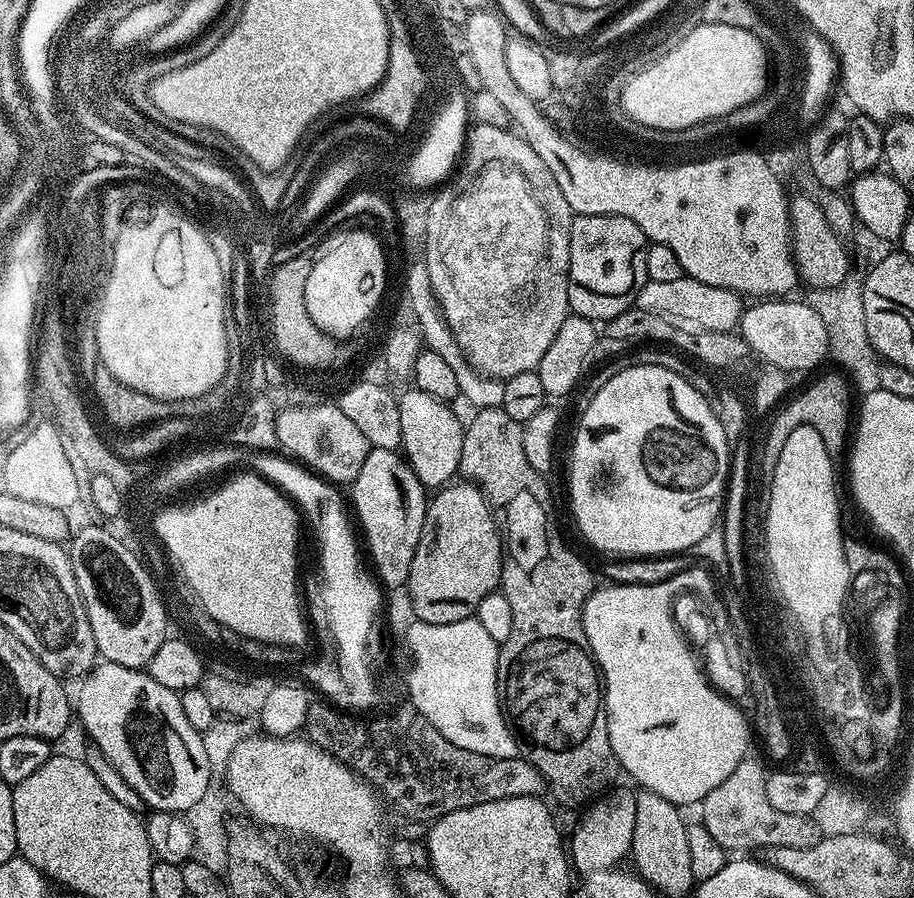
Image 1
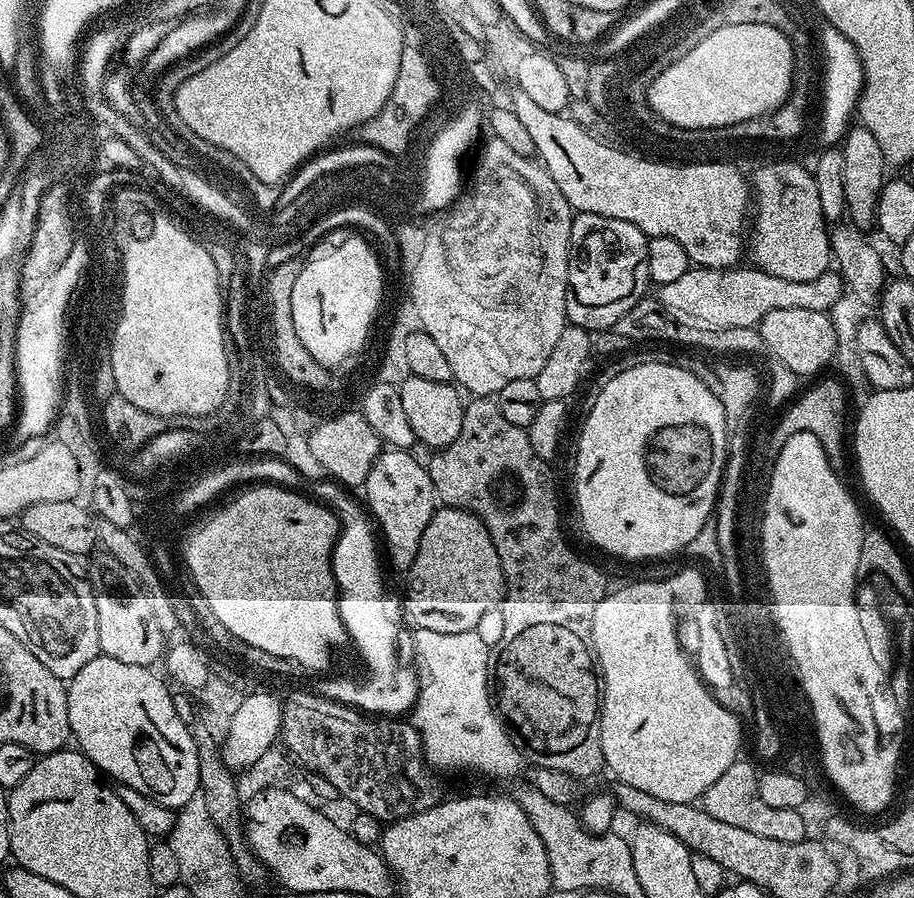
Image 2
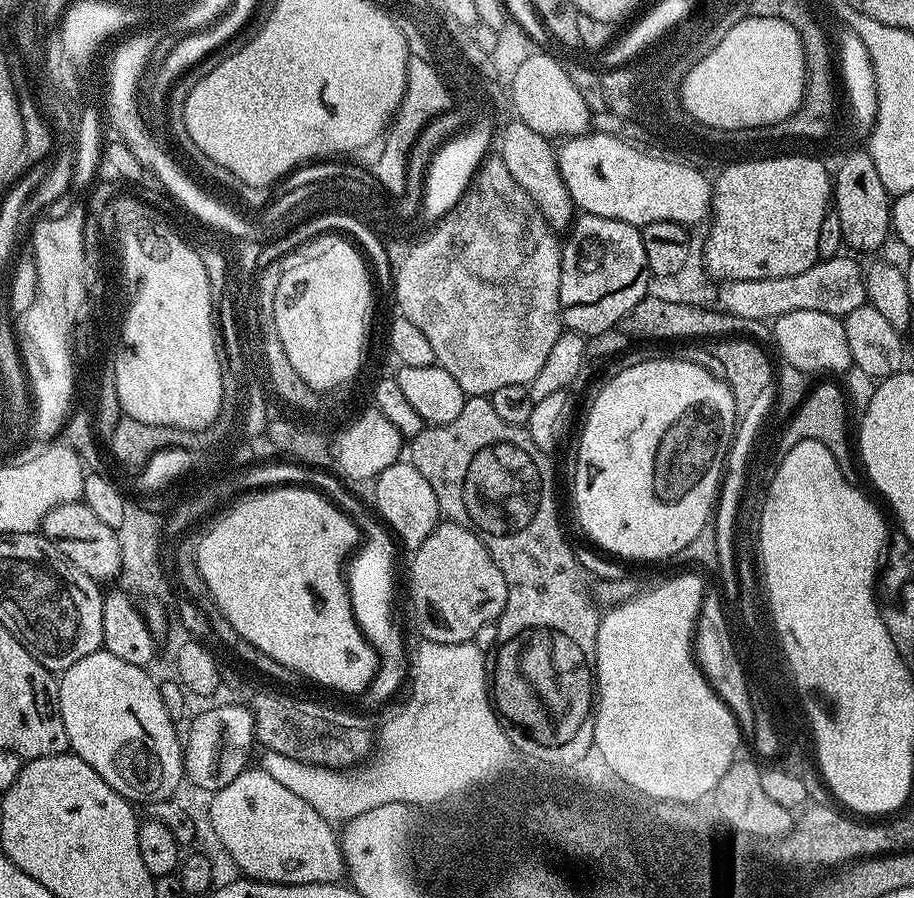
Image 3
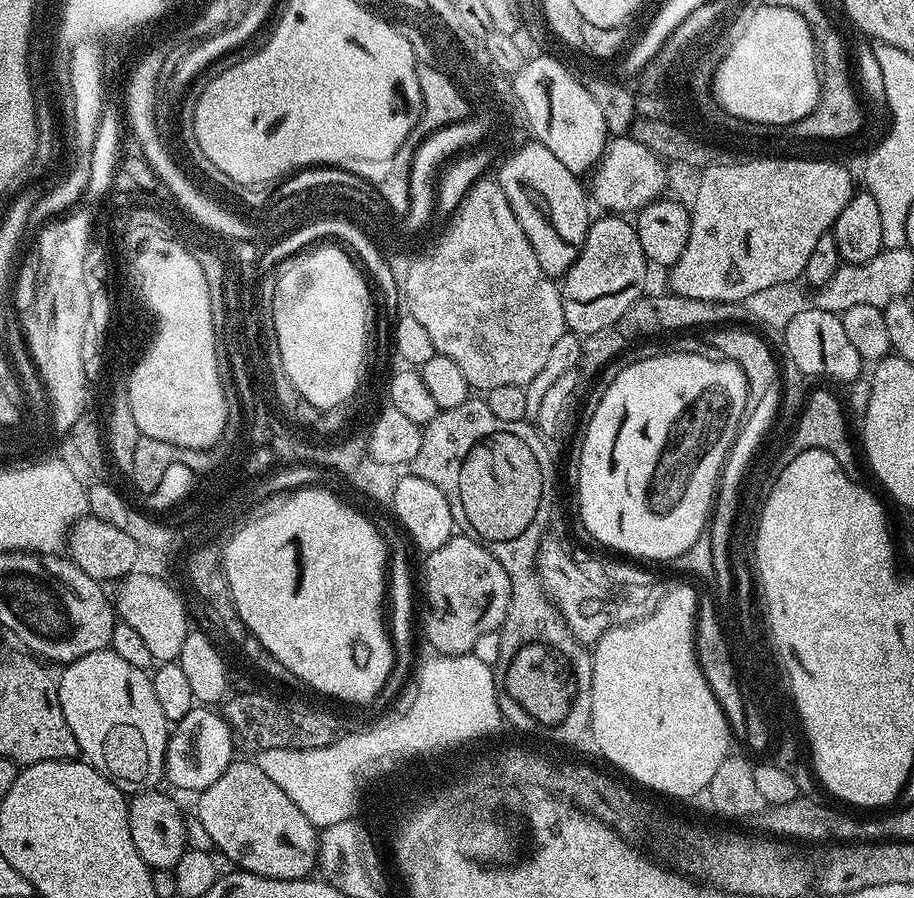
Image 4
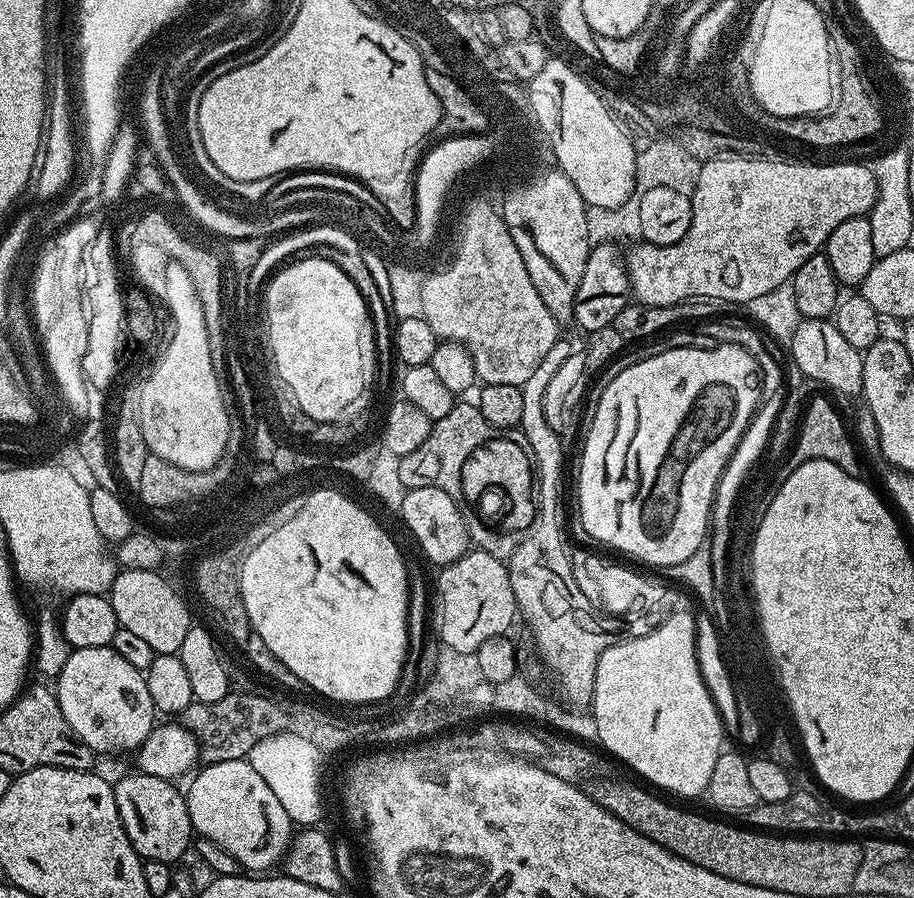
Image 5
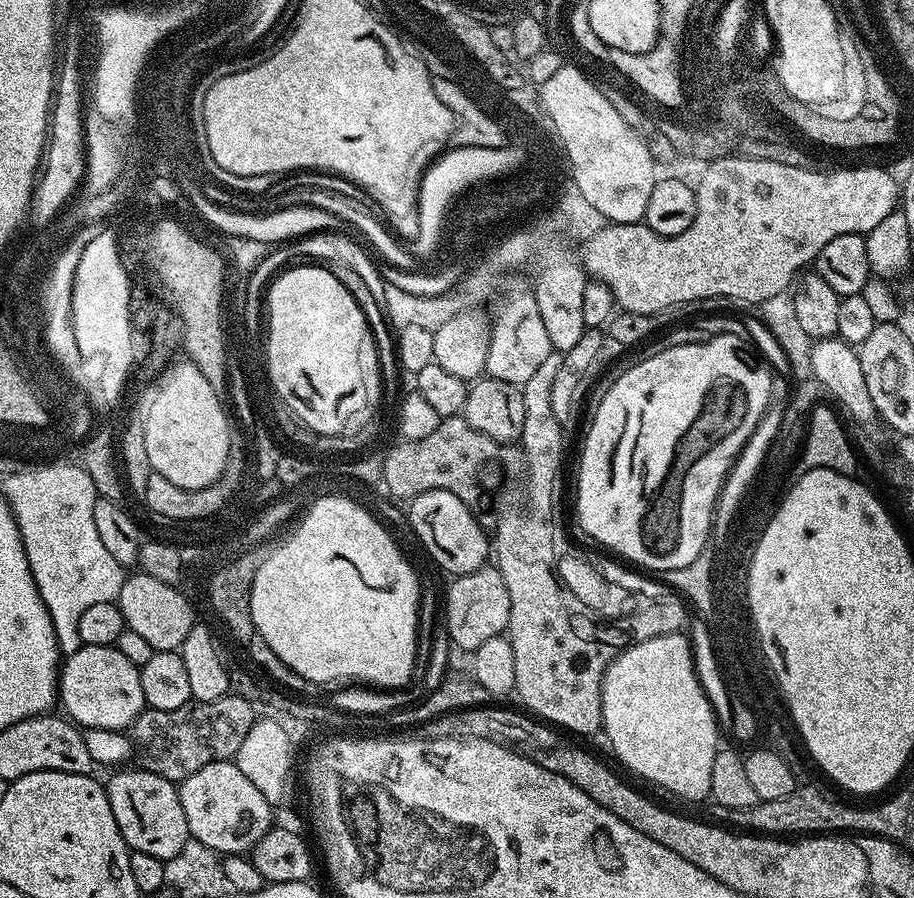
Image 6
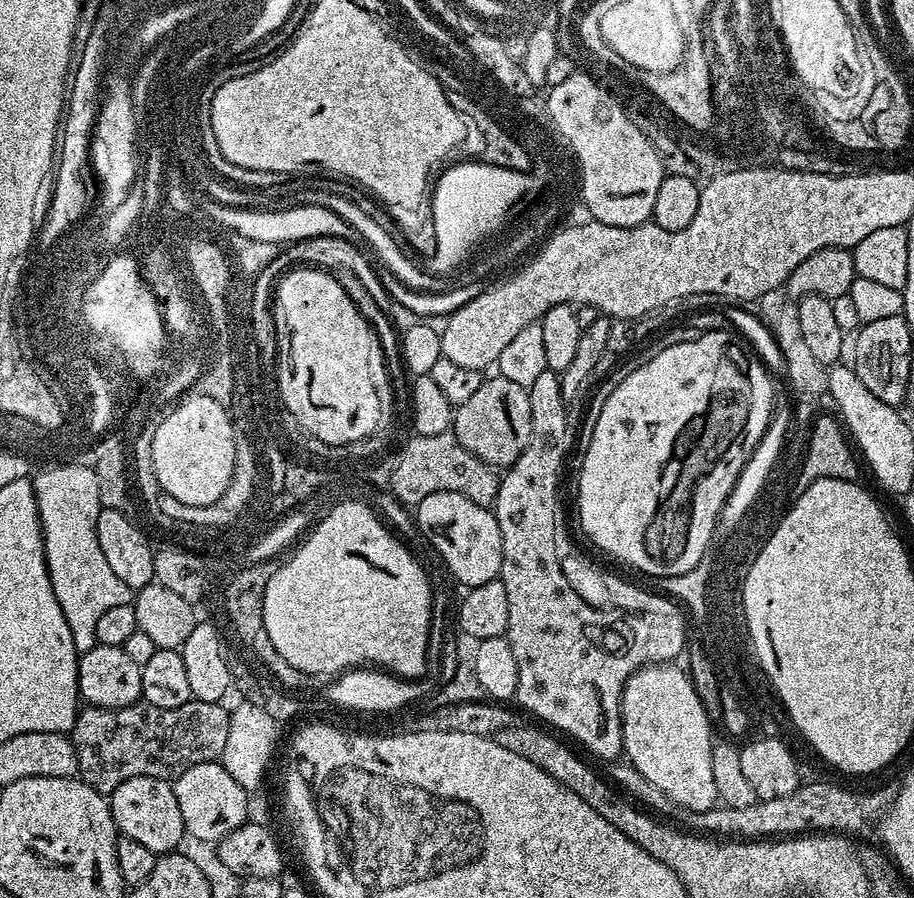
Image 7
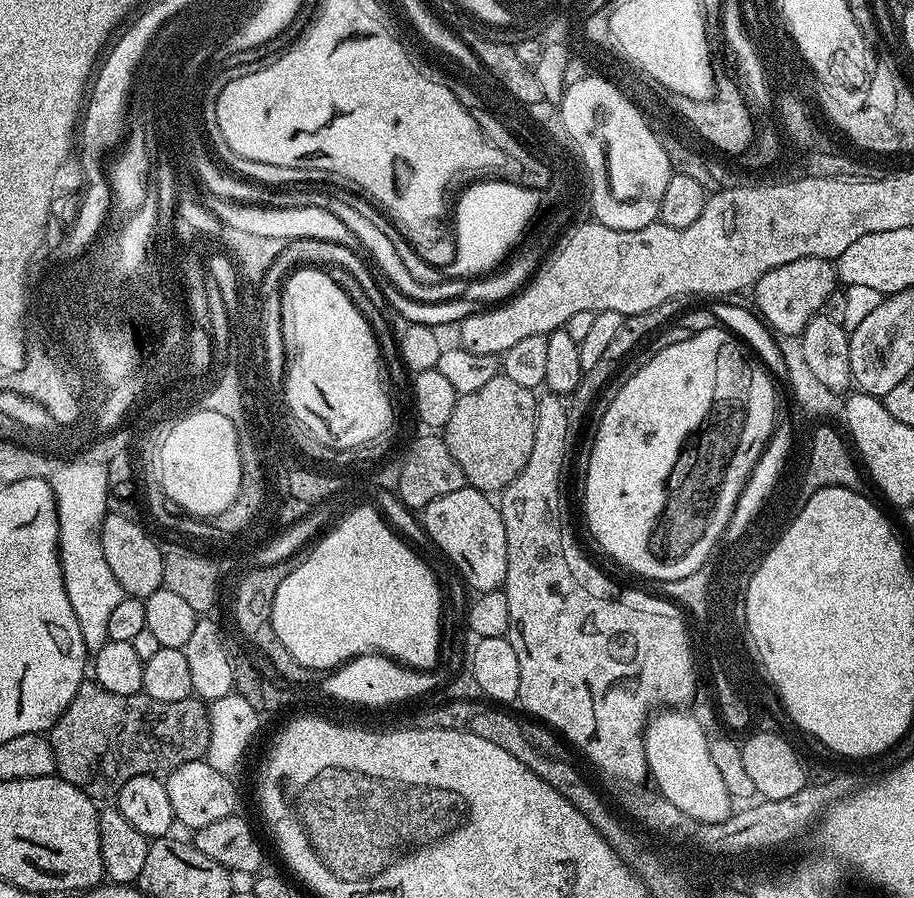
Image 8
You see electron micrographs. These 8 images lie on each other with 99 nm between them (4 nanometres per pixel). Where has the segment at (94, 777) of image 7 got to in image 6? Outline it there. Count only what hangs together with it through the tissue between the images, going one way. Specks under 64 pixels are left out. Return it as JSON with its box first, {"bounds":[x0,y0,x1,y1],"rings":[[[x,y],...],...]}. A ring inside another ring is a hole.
{"bounds":[130,694,255,782],"rings":[[[229,694],[214,702],[192,700],[186,706],[178,706],[178,710],[145,707],[130,729],[139,751],[140,748],[144,751],[143,767],[162,778],[179,782],[202,770],[202,766],[210,766],[210,762],[232,760],[255,723],[249,705],[246,698]]]}

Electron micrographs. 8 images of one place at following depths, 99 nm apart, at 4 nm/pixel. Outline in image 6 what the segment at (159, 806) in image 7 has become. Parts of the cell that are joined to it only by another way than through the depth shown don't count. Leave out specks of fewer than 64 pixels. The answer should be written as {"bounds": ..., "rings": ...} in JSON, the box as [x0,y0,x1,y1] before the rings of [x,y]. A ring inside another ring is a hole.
{"bounds":[106,767,189,861],"rings":[[[143,767],[131,768],[113,771],[116,773],[106,780],[114,822],[118,822],[118,830],[132,852],[154,854],[154,858],[162,861],[170,860],[180,854],[189,839],[179,787]]]}

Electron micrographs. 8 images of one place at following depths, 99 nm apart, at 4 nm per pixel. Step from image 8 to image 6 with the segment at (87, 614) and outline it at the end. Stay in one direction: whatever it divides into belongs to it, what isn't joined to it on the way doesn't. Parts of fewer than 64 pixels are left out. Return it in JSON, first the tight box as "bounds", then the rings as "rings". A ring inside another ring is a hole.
{"bounds":[2,463,126,657],"rings":[[[60,463],[17,467],[2,480],[2,496],[12,508],[26,550],[30,574],[50,614],[50,622],[54,624],[56,644],[67,657],[82,647],[78,634],[78,622],[82,622],[82,614],[86,614],[90,606],[98,606],[98,602],[118,600],[126,577],[126,568],[118,562],[118,558],[113,558],[108,553],[106,546],[102,546],[102,538],[98,538],[98,526],[94,526],[94,502],[98,495],[90,474],[79,463]]]}

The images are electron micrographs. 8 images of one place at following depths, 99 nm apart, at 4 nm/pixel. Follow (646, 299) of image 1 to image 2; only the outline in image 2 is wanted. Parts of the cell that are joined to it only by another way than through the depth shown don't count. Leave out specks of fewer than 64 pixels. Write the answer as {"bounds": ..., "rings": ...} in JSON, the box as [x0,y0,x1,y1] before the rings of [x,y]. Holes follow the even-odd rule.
{"bounds":[659,266,846,330],"rings":[[[689,266],[686,274],[675,282],[659,285],[661,308],[677,324],[687,320],[703,330],[754,328],[773,310],[818,310],[830,313],[840,296],[846,292],[839,271],[818,274],[811,282],[789,282],[787,278],[774,278],[755,266],[734,268],[701,268]]]}

